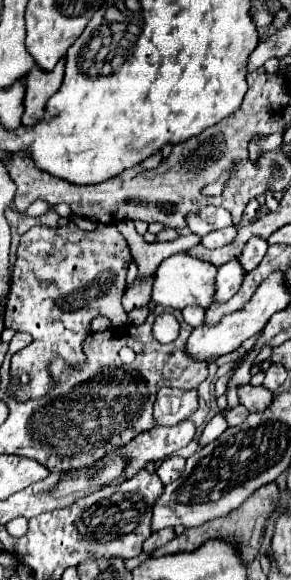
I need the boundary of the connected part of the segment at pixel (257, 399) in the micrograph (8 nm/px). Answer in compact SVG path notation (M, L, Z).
M243 385L243 387L239 387L239 401L249 411L265 411L273 401L273 393L269 389L265 389L263 385L259 385L259 387Z

